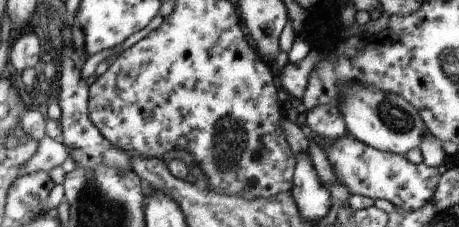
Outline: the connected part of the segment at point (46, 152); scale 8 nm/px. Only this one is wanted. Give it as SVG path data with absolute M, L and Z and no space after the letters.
M45 136L38 141L38 150L34 152L32 158L20 168L19 177L32 174L38 171L50 171L56 166L70 166L70 152L57 139Z

